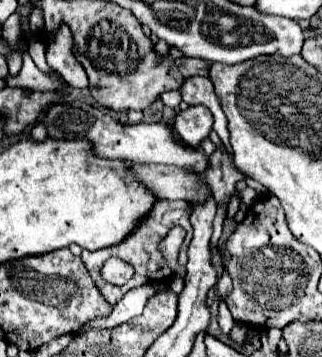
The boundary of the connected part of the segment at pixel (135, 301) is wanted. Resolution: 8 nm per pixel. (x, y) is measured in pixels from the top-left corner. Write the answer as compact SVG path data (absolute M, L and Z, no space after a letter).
M147 283L147 285L141 285L141 287L135 287L135 289L127 291L125 297L113 307L111 315L91 321L83 331L93 329L93 327L101 327L101 329L103 329L103 327L115 327L115 325L121 325L121 323L125 323L125 321L129 321L129 319L141 315L141 313L143 313L143 307L145 307L145 301L147 301L151 295L155 295L157 291L161 291L161 289L163 289L163 287L155 287L155 285Z

